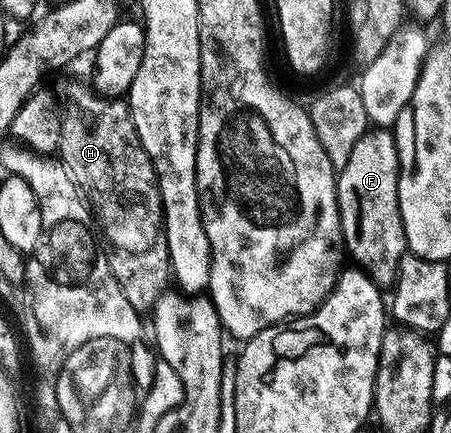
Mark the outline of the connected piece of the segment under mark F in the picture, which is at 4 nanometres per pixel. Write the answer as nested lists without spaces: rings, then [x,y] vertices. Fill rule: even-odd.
[[[386,128],[367,129],[366,134],[360,136],[352,148],[348,164],[337,171],[336,177],[345,253],[355,253],[353,265],[363,270],[379,288],[393,287],[398,280],[400,260],[408,253],[404,220],[400,216],[398,149],[393,133]],[[374,226],[382,226],[382,250],[366,250],[374,238]]]

